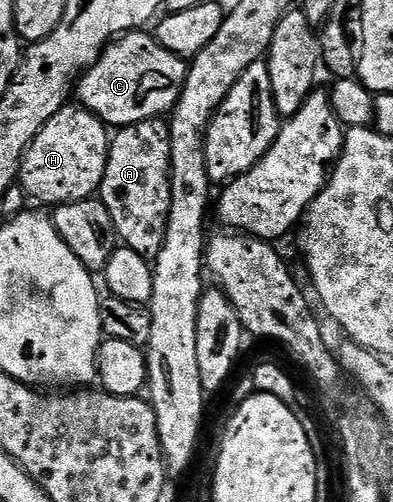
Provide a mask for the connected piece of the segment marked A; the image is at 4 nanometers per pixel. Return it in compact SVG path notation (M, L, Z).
M164 118L121 126L111 135L98 201L110 212L117 239L138 256L155 260L162 252L172 203L171 183L172 128Z

